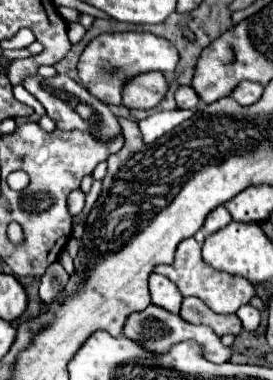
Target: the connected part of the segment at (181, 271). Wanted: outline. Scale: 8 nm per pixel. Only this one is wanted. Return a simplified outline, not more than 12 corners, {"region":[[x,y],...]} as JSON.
{"region":[[188,237],[172,265],[154,271],[214,313],[236,313],[256,295],[236,275],[220,275]]}

